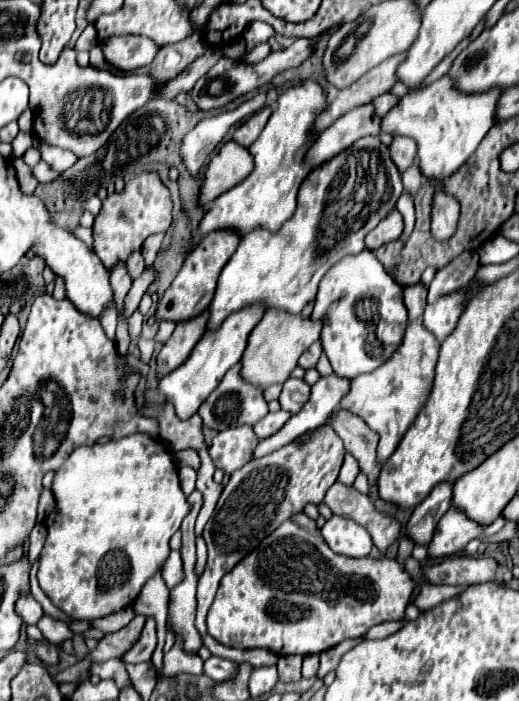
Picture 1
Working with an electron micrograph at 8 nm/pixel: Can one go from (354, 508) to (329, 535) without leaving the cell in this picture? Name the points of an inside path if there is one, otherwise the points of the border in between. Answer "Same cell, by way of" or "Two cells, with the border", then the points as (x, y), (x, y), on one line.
Two cells, with the border (333, 514), (345, 517), (345, 519), (352, 519), (361, 527), (367, 529), (374, 545)

